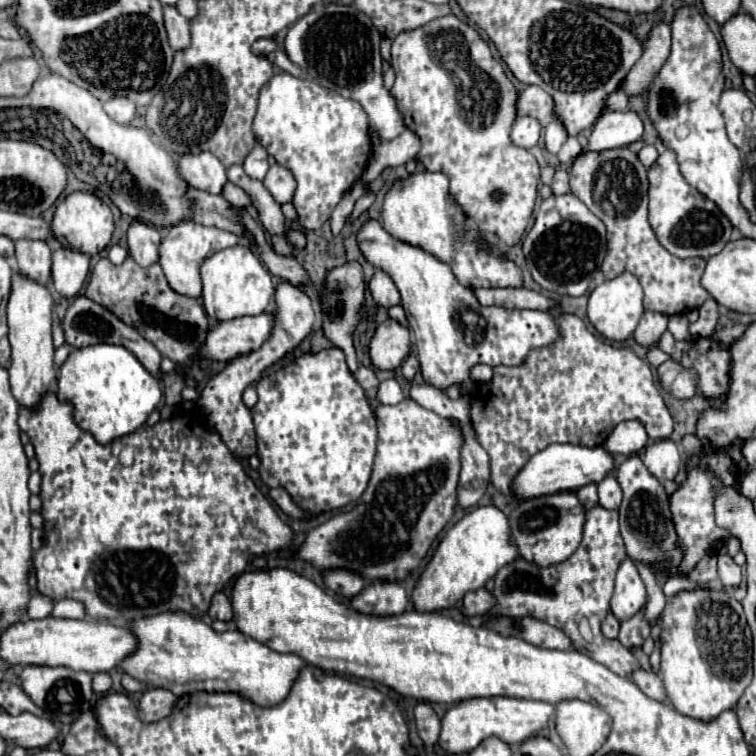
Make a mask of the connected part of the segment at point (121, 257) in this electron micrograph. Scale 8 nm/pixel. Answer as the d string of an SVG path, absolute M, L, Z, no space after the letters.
M113 245L113 247L109 249L109 253L107 253L107 259L109 259L113 265L121 265L121 263L125 261L125 257L127 257L127 249L123 249L121 245Z

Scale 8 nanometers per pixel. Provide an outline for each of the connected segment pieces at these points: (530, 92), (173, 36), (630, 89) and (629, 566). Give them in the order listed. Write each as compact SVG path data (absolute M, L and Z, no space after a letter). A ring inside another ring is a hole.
M527 85L517 97L517 115L529 115L541 121L541 125L549 125L555 119L553 99L537 85Z
M163 5L163 13L165 13L165 29L167 29L169 45L175 51L189 47L189 43L191 43L189 21L171 5Z
M661 23L651 31L649 39L645 41L643 57L635 63L635 67L623 81L623 91L629 97L645 95L649 91L649 85L653 85L653 77L657 77L661 65L665 65L665 61L669 59L669 49L671 49L671 27Z
M629 557L619 565L617 577L615 577L615 591L611 597L611 613L619 619L625 621L631 615L635 615L647 601L645 585L637 573L637 567Z

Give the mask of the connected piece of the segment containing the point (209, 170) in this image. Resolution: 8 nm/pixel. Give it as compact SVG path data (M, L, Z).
M185 153L185 157L175 157L177 171L181 177L195 189L207 191L207 193L221 193L227 175L225 165L211 153Z

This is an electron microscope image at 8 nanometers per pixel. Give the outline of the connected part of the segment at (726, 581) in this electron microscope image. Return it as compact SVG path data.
M729 555L717 557L717 569L719 569L719 579L725 587L739 587L743 573L741 573L741 567L735 565L735 561Z

